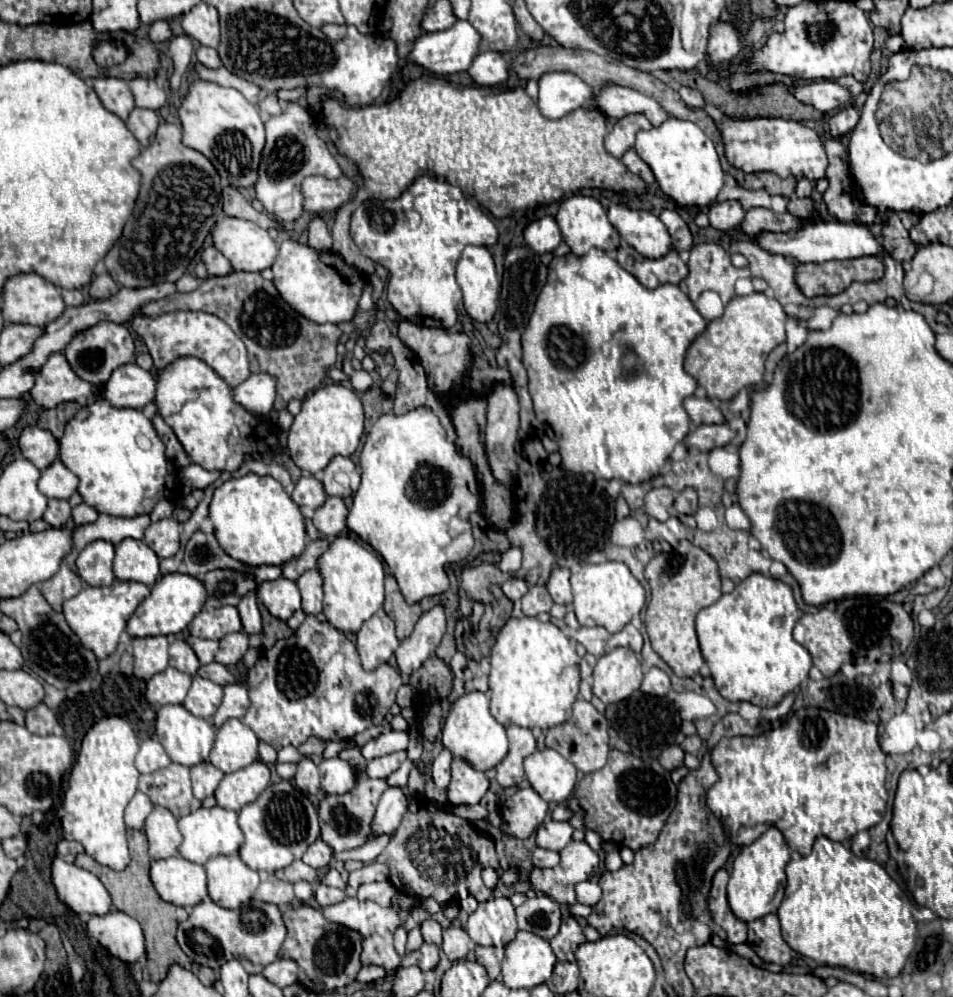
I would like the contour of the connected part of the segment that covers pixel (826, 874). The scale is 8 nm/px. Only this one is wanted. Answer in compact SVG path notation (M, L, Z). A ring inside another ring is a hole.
M819 836L813 844L813 852L809 856L801 856L799 860L791 860L785 874L787 888L777 916L781 922L781 934L795 952L813 958L819 964L843 966L879 980L895 978L901 972L917 940L917 926L911 914L913 904L877 862L859 858L841 842Z

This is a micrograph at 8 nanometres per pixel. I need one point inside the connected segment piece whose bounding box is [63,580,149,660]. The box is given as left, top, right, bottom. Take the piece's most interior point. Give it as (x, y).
(98, 616)

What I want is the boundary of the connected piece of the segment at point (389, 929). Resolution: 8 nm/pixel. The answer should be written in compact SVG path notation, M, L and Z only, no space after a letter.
M345 898L339 904L325 906L323 914L327 920L343 924L351 930L357 930L363 936L363 954L361 954L363 964L377 964L377 966L383 966L387 972L397 970L397 966L401 964L401 956L393 948L393 934L401 926L401 918L393 908L383 908L369 900L361 902L357 898Z

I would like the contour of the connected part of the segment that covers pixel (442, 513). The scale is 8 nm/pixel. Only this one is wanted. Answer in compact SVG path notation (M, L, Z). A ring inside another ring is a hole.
M415 408L401 416L383 414L367 434L359 454L359 464L361 484L353 496L353 506L347 516L349 530L353 530L361 540L371 544L383 556L407 604L415 604L425 596L447 592L449 578L445 564L465 560L473 548L469 516L471 512L479 510L481 494L471 460L463 458L455 444L447 442L443 426L429 408Z

